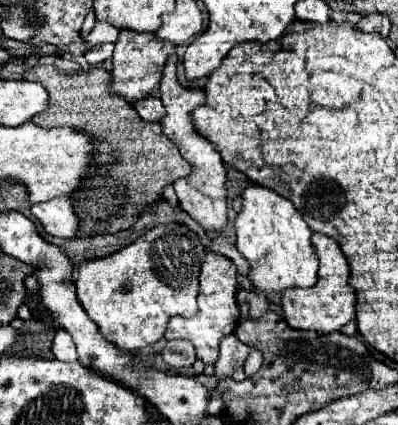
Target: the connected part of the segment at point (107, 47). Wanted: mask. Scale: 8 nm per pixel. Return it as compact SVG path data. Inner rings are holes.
M99 43L99 45L91 47L91 49L85 53L85 59L87 59L91 65L99 65L99 63L103 63L105 59L111 57L113 47L115 47L113 43Z

